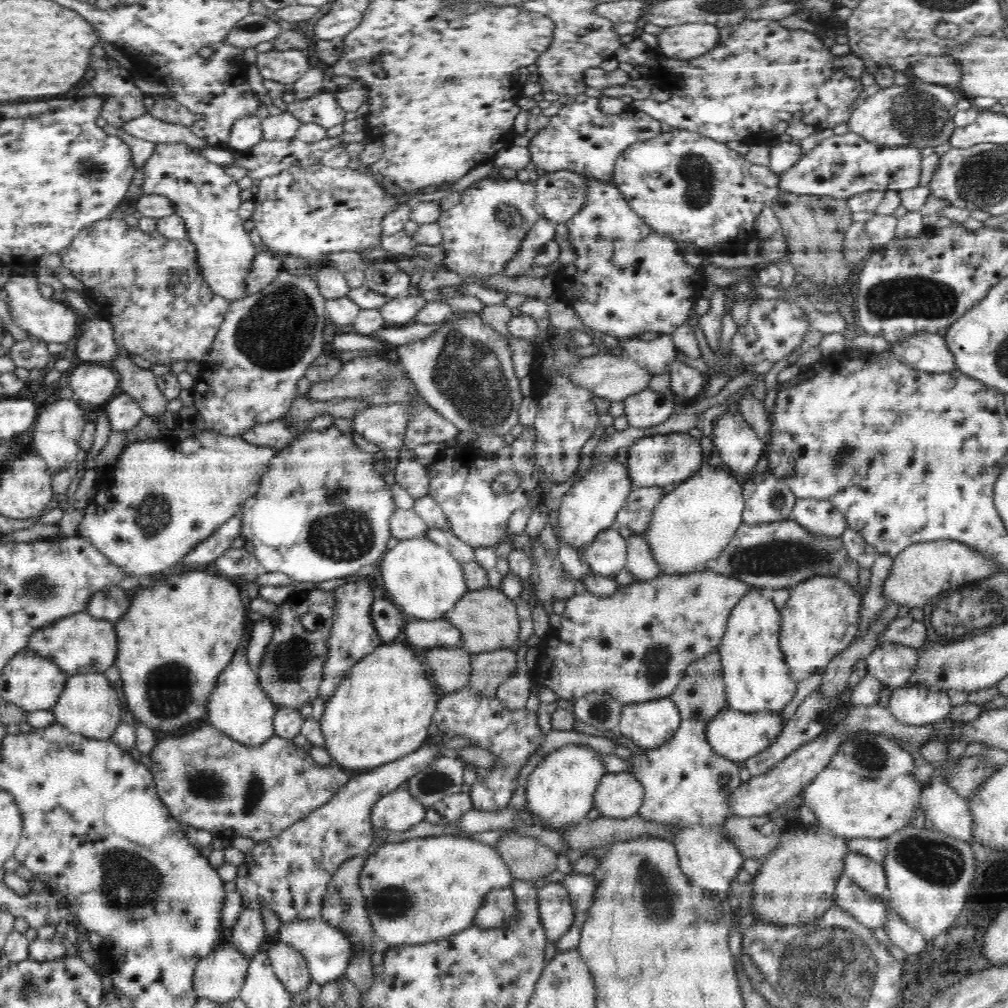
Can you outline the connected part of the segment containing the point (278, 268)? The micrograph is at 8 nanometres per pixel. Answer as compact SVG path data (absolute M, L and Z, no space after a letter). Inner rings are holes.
M268 251L257 254L252 262L250 274L246 279L248 298L260 293L264 288L272 284L274 279L283 271L283 268L283 262L279 256L273 256Z

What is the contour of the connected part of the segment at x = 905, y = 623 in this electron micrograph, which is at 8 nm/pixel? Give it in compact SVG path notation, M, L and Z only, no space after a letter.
M910 616L901 618L886 624L886 630L878 636L878 641L884 643L901 644L921 650L926 640L926 626L923 621L916 621Z

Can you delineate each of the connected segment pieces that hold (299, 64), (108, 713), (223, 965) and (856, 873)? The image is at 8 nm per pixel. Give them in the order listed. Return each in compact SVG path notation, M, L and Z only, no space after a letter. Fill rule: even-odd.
M298 49L258 53L255 63L264 79L280 84L292 84L310 70L308 56Z
M92 672L68 675L60 699L51 712L56 717L56 723L70 732L95 740L111 739L122 720L120 700L110 686L110 680L103 674Z
M229 936L195 966L194 992L198 999L226 1004L240 996L250 961Z
M849 852L844 859L843 873L869 895L886 896L887 880L882 864L858 852Z

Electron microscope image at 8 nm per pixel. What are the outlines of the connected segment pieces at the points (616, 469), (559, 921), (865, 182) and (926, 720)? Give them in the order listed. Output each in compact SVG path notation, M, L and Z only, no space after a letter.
M614 459L591 467L584 478L575 482L562 497L558 526L554 528L558 542L581 549L590 544L600 532L616 526L618 512L624 507L633 487L628 467Z
M550 882L537 890L539 917L550 943L560 940L572 922L574 909L567 888L561 882Z
M854 132L834 134L828 136L826 140L821 140L818 146L814 146L808 154L803 154L803 157L792 168L788 168L788 171L780 175L779 194L789 192L796 196L831 196L847 200L850 196L856 196L862 192L894 190L899 193L908 188L916 188L920 184L922 158L920 149L916 147L879 145Z
M906 686L890 692L888 708L901 723L934 725L947 719L953 708L947 693L922 686Z

